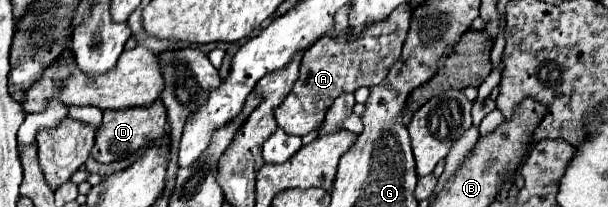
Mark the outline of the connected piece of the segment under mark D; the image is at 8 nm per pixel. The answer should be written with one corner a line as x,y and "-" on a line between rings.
157,101
155,107
143,107
143,109
125,109
125,111
109,109
109,111
103,111
103,123
97,129
95,147
91,155
99,163
113,163
137,153
141,147
147,147
155,139
161,139
165,131
167,131
167,111
161,101

